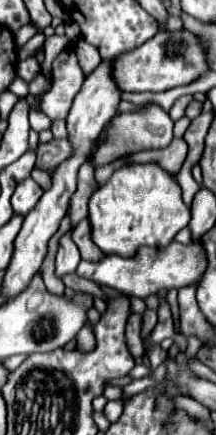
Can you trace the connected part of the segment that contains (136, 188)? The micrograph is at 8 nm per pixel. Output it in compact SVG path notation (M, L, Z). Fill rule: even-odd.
M130 164L114 170L110 180L96 188L88 202L88 222L92 240L104 254L132 258L142 246L160 248L170 244L188 226L190 208L182 202L178 182L158 164Z

